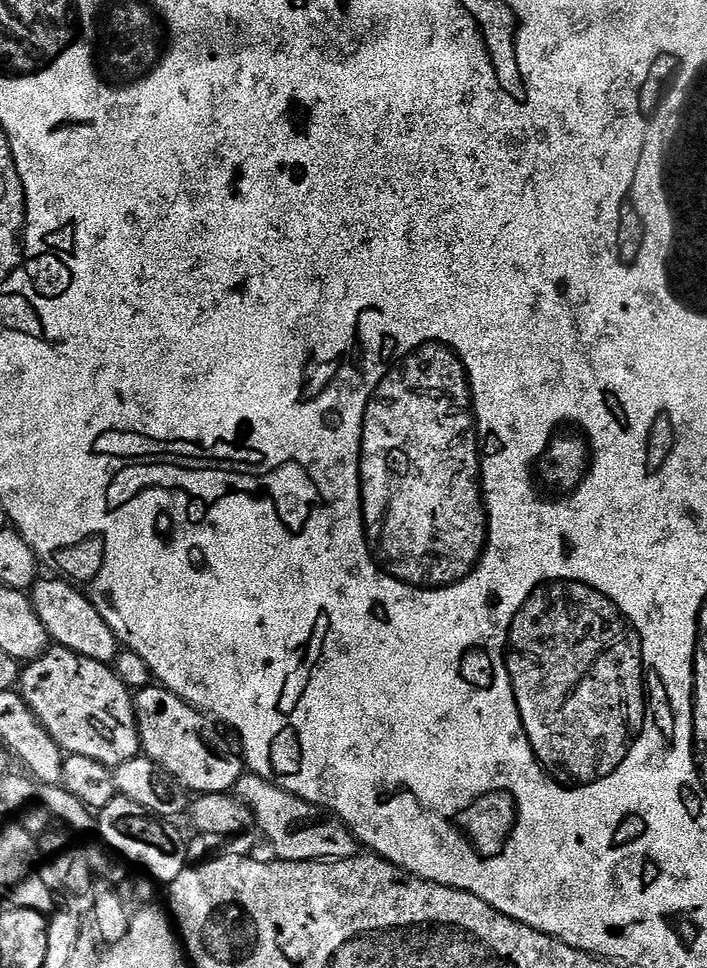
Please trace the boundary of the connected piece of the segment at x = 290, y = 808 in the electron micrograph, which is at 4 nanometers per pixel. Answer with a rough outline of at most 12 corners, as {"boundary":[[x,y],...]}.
{"boundary":[[255,774],[234,789],[286,860],[357,855],[348,824]]}

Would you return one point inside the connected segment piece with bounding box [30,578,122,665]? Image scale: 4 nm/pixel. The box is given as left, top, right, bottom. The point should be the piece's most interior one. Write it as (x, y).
(71, 620)

